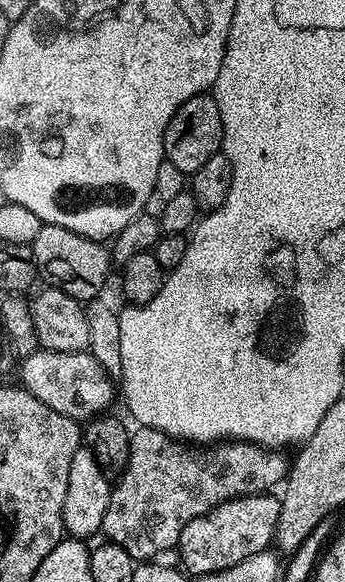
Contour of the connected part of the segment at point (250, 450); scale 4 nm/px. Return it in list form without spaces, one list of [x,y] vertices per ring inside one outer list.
[[[146,426],[134,429],[129,439],[129,459],[125,470],[116,479],[109,492],[107,512],[103,516],[100,533],[119,548],[123,548],[134,560],[157,560],[160,554],[176,547],[181,540],[183,528],[199,516],[211,512],[219,504],[246,494],[263,494],[280,487],[287,473],[287,462],[281,459],[282,451],[277,448],[258,446],[255,442],[226,441],[213,444],[205,455],[196,454],[196,449],[169,438],[163,432]]]

